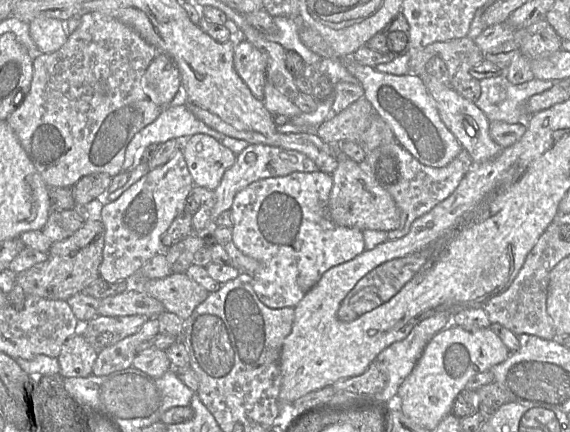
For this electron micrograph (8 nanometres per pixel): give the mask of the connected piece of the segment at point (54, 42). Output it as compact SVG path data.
M38 17L29 23L29 33L40 53L57 51L67 40L63 21L56 18Z

